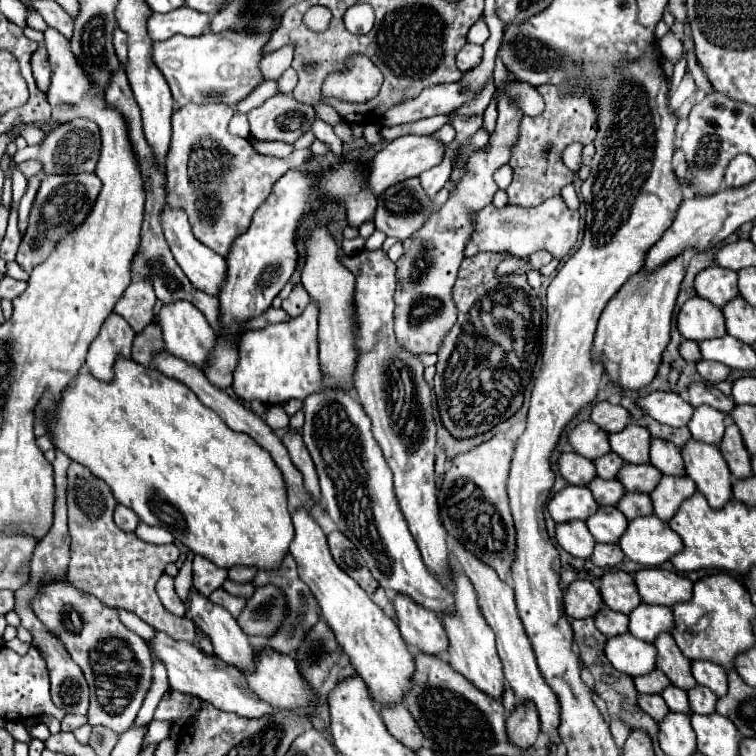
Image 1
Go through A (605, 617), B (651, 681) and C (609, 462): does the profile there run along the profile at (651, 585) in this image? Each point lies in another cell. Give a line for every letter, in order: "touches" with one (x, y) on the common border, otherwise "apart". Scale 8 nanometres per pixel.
A: apart
B: apart
C: apart

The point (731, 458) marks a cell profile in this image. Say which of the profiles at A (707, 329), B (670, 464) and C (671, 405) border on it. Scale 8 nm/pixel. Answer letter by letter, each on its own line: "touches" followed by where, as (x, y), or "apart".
A: apart
B: apart
C: apart

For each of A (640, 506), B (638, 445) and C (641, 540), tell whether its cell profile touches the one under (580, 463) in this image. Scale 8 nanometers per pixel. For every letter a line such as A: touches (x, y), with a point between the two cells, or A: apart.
A: apart
B: apart
C: apart

